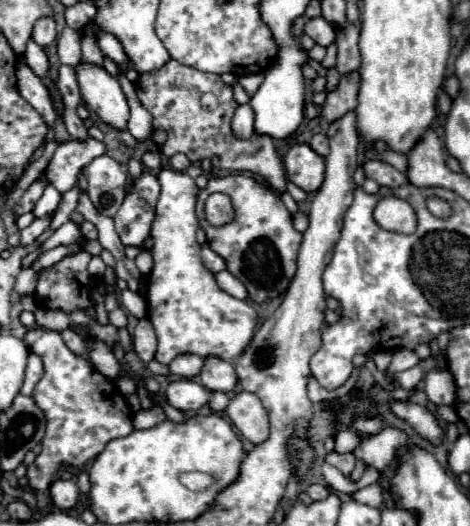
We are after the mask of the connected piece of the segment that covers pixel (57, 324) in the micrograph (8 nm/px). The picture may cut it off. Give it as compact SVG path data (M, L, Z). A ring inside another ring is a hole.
M36 310L34 316L36 316L36 326L46 330L56 330L56 332L66 330L70 322L78 322L82 326L90 322L90 316L82 314L82 310L76 310L74 314L62 314L60 310Z

